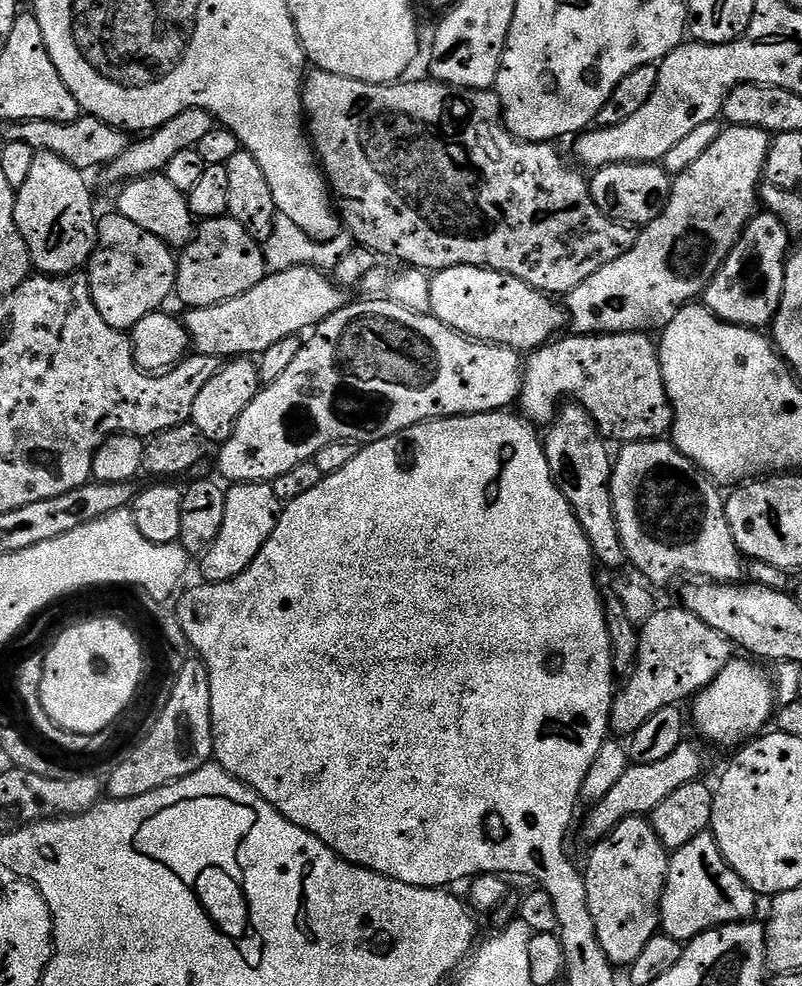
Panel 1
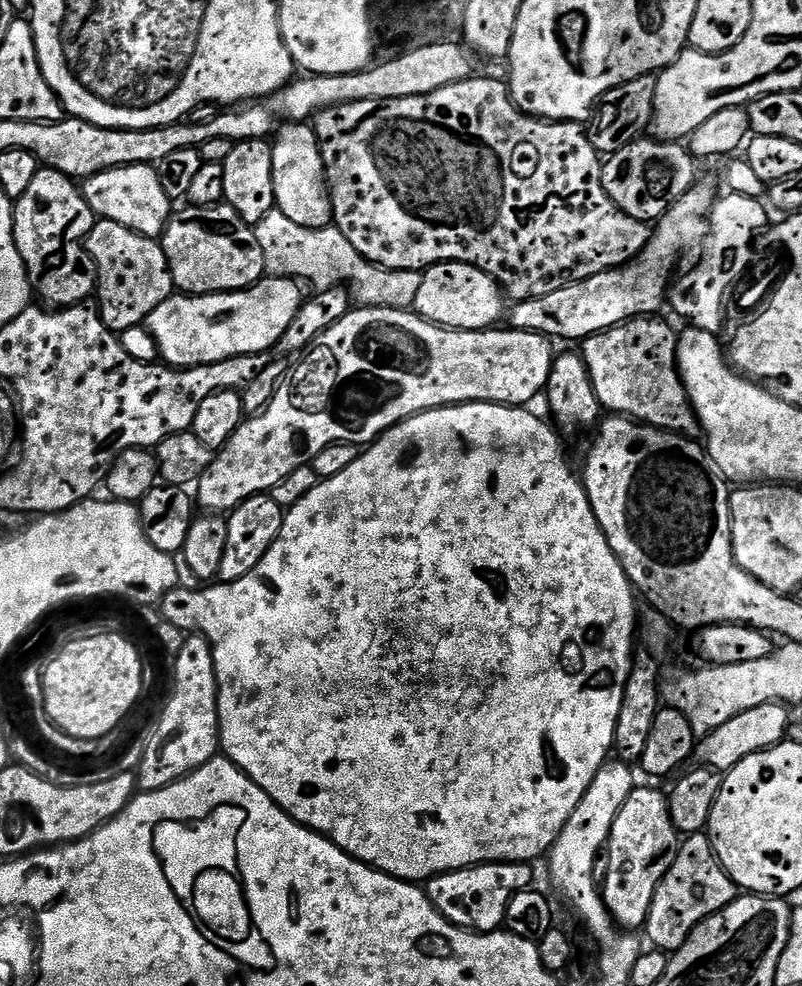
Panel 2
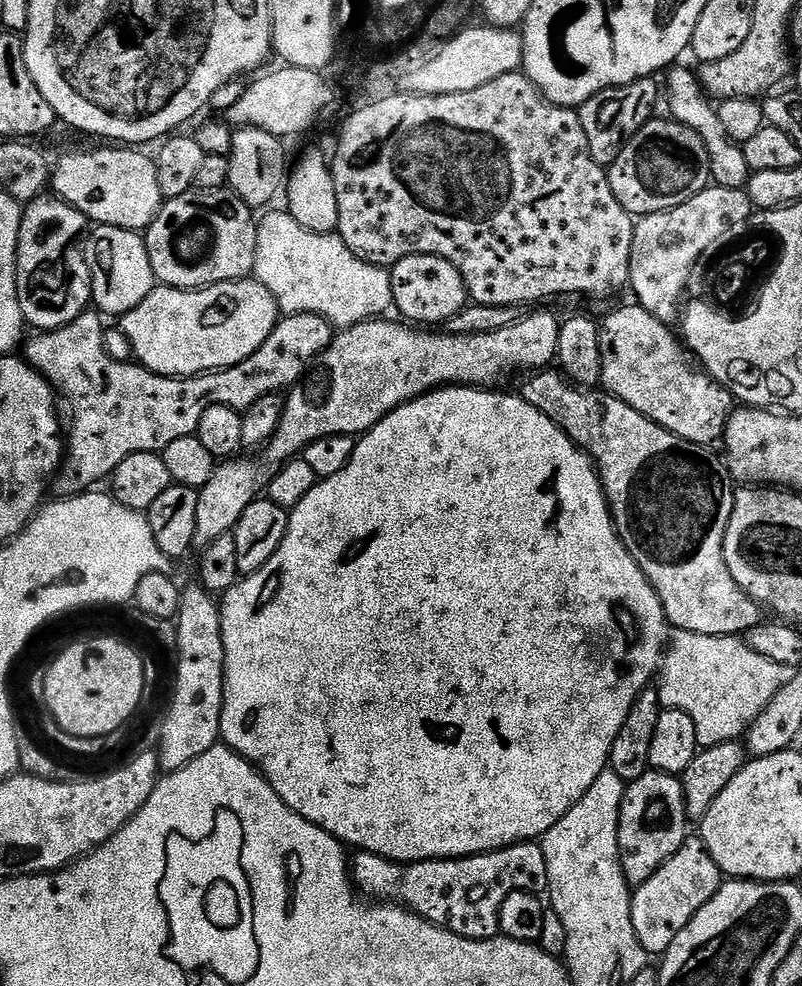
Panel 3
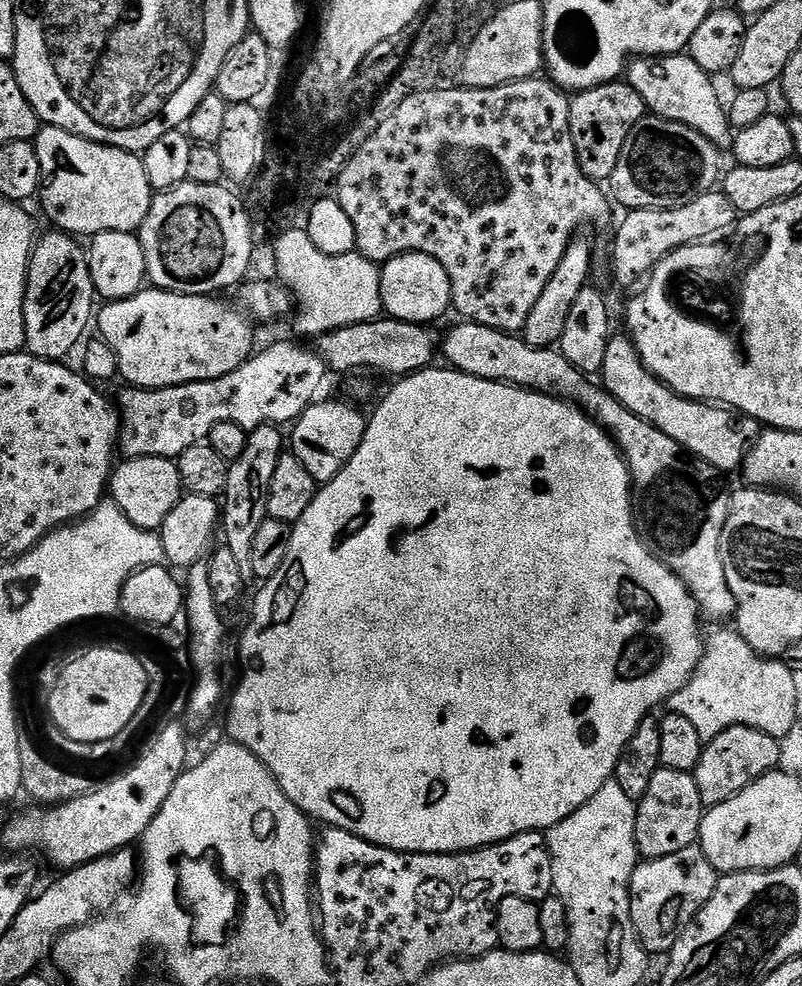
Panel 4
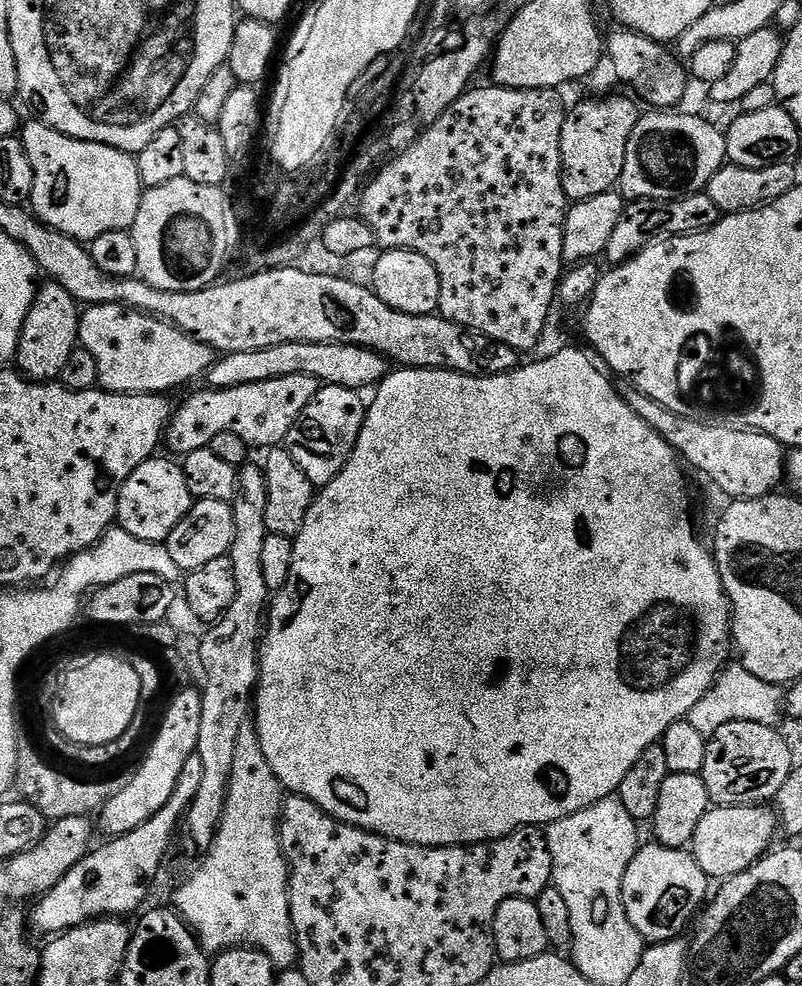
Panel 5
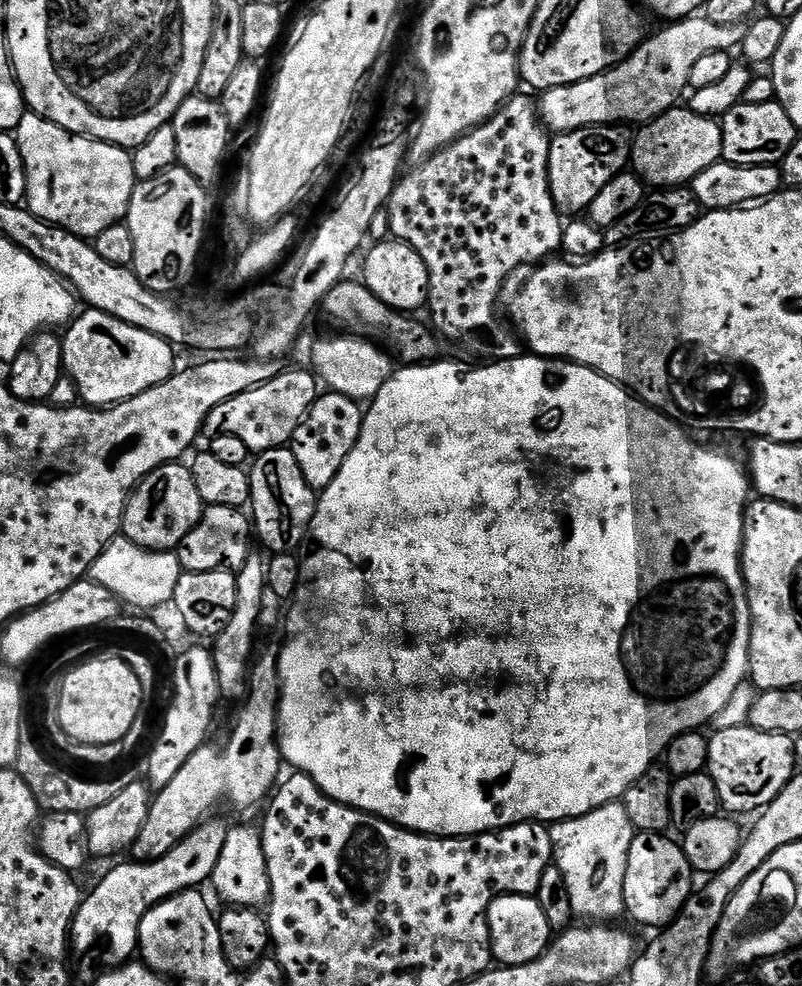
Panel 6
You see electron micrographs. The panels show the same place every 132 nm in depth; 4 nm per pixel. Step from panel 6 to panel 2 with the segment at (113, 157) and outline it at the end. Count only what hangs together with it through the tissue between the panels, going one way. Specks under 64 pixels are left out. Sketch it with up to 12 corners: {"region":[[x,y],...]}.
{"region":[[155,167],[94,174],[92,211],[160,238],[174,211]]}

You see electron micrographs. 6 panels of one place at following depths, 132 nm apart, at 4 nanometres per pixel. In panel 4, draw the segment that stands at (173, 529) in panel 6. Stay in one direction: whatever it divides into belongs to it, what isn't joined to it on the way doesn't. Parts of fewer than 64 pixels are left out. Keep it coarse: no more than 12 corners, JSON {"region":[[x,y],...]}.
{"region":[[124,458],[110,500],[156,532],[180,501],[176,460]]}

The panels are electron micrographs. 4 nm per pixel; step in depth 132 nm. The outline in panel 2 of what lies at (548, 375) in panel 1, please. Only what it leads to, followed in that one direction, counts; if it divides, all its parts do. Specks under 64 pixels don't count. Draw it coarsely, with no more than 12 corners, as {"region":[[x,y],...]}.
{"region":[[625,320],[583,341],[601,409],[699,437],[677,329]]}

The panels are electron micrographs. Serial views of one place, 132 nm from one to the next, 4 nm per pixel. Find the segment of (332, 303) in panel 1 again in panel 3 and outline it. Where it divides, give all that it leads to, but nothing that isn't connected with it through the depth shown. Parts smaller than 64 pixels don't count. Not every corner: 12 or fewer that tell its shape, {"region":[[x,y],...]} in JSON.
{"region":[[255,278],[157,286],[122,318],[135,363],[238,366],[282,313]]}

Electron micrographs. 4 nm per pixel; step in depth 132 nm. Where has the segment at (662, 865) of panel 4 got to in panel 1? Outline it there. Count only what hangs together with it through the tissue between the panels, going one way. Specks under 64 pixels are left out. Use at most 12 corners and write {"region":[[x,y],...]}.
{"region":[[711,831],[671,853],[663,935],[687,942],[757,915]]}

